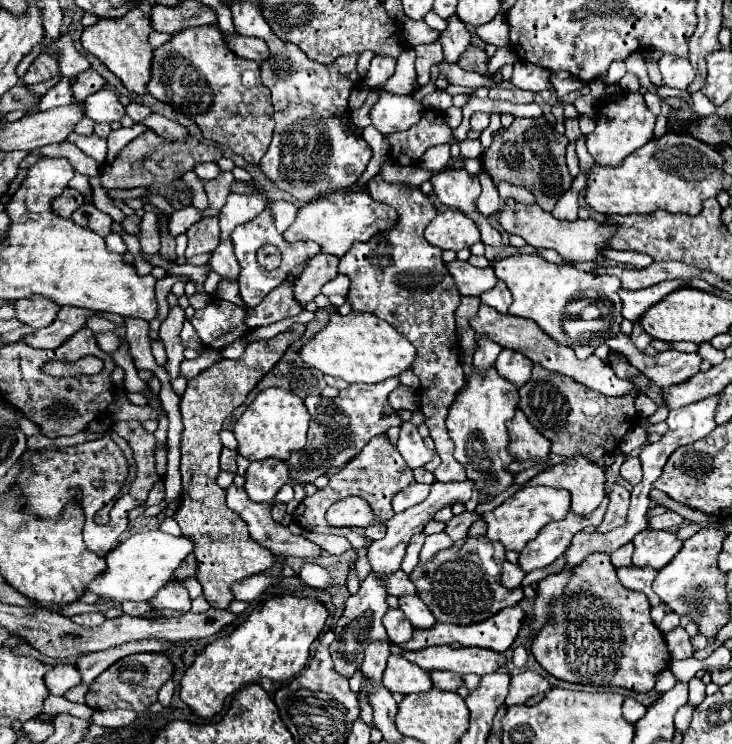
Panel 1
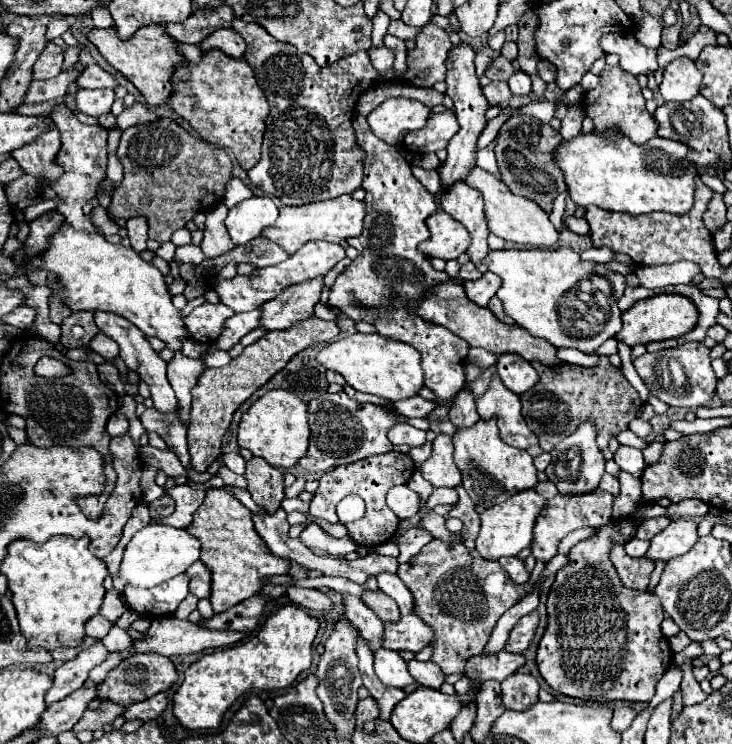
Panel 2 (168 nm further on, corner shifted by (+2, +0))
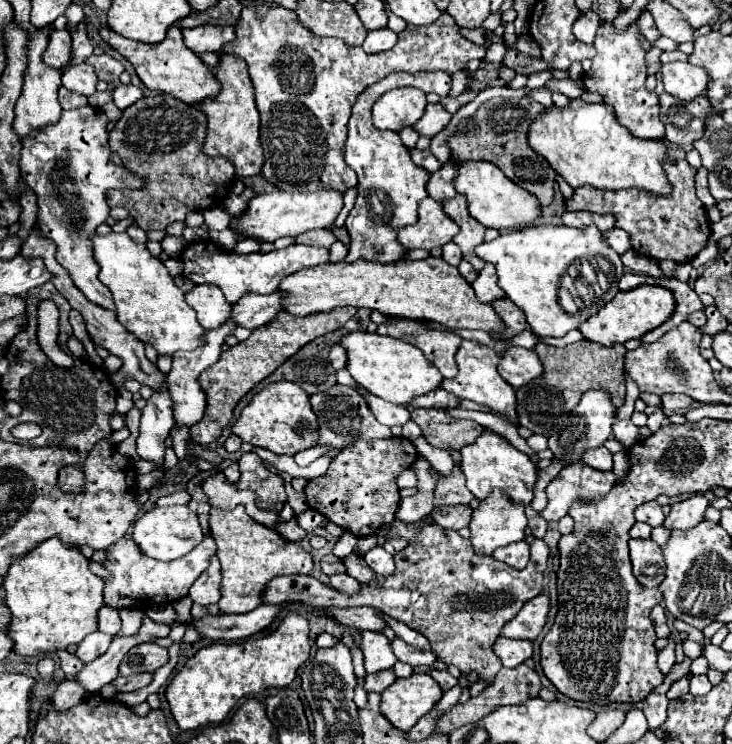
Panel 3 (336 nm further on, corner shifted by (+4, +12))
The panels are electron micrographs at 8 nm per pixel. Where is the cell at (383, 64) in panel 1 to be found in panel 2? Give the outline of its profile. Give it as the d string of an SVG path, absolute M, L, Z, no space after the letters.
M382 46L382 48L370 48L368 56L370 56L370 62L372 62L372 66L376 68L378 74L384 74L384 72L388 72L392 68L394 54L386 46Z

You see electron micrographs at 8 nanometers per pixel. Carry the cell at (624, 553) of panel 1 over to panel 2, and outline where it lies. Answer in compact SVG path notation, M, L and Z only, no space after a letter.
M632 538L632 540L628 540L626 544L624 544L624 548L626 548L626 554L628 556L632 556L632 558L640 558L640 556L644 556L644 552L648 550L648 540L640 540L640 538Z

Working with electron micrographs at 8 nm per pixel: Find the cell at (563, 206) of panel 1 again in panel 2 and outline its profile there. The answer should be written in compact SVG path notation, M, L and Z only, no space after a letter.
M576 216L564 218L564 224L566 224L566 228L570 228L572 232L578 232L578 234L586 234L590 230L588 222L584 218L576 218Z

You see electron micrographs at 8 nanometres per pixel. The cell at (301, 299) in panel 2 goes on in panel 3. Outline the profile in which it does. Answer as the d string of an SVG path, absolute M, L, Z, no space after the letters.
M274 292L270 296L262 294L246 294L242 300L232 304L230 320L244 328L258 328L266 324L266 320L274 318L278 312L282 312L282 294Z

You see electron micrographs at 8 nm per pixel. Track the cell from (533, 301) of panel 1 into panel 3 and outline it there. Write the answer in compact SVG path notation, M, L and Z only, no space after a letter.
M550 224L528 226L514 232L502 232L492 242L482 242L476 248L476 256L496 266L500 288L518 308L522 308L532 332L538 336L564 336L570 330L570 324L574 324L574 314L568 314L558 304L560 278L576 258L592 258L596 254L606 258L616 254L604 242L602 232L596 226L586 226L580 230Z

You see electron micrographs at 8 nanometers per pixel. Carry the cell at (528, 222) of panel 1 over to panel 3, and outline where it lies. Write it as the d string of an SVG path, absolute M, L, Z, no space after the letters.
M462 162L458 166L458 174L454 178L454 188L458 194L466 196L468 212L474 220L484 224L486 228L496 230L512 230L532 224L540 214L540 204L530 196L530 192L518 188L514 182L510 182L506 176L502 176L502 170L498 170L490 162Z

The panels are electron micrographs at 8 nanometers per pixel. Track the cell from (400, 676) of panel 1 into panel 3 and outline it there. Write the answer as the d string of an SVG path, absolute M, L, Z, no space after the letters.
M364 630L360 638L360 650L364 654L366 672L380 672L396 664L396 656L390 648L390 640L382 632Z

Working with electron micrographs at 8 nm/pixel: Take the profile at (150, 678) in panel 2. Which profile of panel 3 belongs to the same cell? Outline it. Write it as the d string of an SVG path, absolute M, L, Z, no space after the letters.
M138 644L134 646L120 664L120 674L130 676L138 672L154 672L168 662L168 650L158 644Z

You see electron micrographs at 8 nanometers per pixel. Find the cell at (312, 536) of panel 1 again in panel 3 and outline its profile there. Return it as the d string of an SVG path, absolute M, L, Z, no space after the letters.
M308 508L308 510L302 512L300 516L296 516L296 522L298 522L298 526L302 526L302 530L306 530L308 534L312 534L312 532L316 532L316 528L320 526L322 516L320 516L318 512L314 512L312 508Z

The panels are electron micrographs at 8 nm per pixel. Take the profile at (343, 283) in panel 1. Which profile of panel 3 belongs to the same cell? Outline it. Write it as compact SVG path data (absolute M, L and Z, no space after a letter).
M316 190L316 192L260 192L248 200L246 210L230 220L230 228L244 238L252 238L258 242L276 242L282 236L298 236L306 230L326 228L336 220L342 210L342 194L336 190Z

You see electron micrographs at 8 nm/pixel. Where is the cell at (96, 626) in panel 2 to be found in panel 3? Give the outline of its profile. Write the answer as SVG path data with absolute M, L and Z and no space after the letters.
M108 606L100 608L100 612L98 612L98 628L100 628L100 632L104 632L104 634L116 636L116 634L120 632L120 628L122 628L118 610L112 610L112 608L108 608Z

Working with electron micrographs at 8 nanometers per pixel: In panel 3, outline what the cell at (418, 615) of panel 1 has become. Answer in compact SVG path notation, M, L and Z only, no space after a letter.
M374 546L368 554L364 554L364 560L376 574L394 572L394 558L382 546Z

